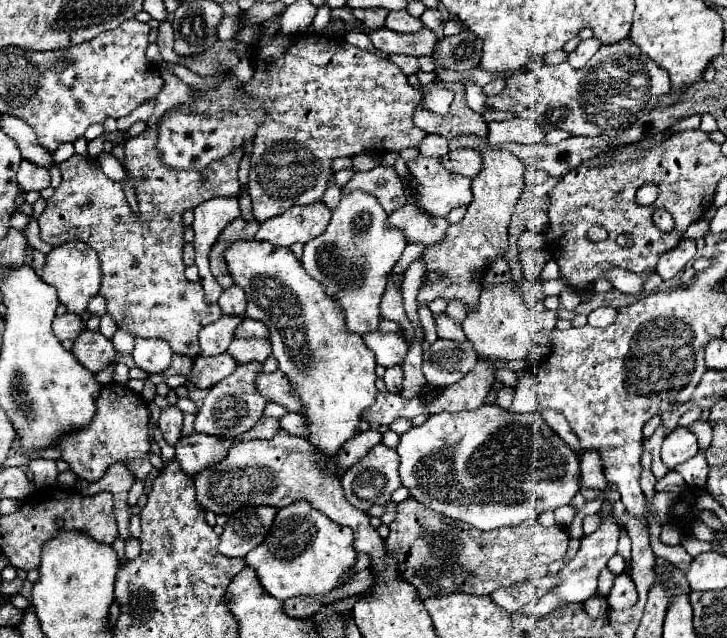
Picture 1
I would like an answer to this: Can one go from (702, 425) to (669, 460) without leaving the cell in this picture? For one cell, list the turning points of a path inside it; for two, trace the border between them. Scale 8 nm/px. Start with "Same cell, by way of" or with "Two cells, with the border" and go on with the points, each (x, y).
Two cells, with the border (687, 428), (691, 432), (693, 432), (693, 434), (695, 434), (699, 446), (701, 448)

